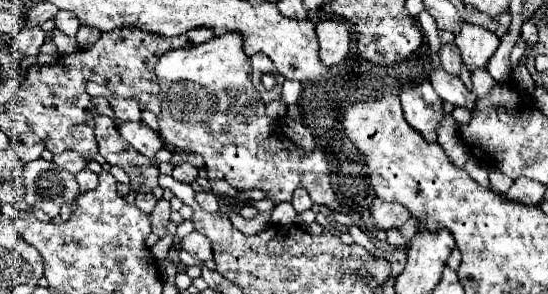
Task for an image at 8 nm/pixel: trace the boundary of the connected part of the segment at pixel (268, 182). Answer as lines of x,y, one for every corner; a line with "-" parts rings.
227,32
193,48
165,52
155,66
155,72
161,86
161,112
157,116
159,134
179,150
201,154
205,158
209,178
227,180
231,186
243,192
253,188
263,190
275,204
291,200
295,188
303,186
313,202
341,210
341,204
331,188
329,164
323,150
315,148
313,154
303,158
303,152
279,128
280,123
265,116
265,106
251,84
251,62
243,52
243,38
239,32

